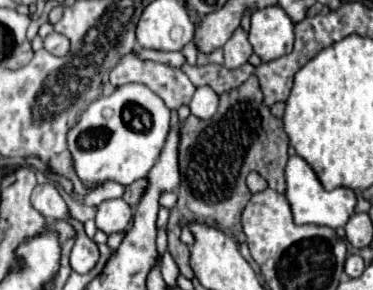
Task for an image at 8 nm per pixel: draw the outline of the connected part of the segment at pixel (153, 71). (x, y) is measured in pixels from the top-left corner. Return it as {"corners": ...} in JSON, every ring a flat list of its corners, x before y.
{"corners":[[136,53,124,55,118,65,110,71,110,83,114,87,126,83,142,83,150,87,168,109,178,109,188,105,194,95,194,85,182,73,182,69,138,59]]}

